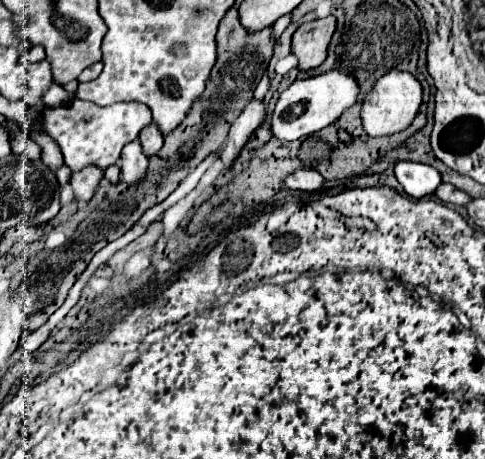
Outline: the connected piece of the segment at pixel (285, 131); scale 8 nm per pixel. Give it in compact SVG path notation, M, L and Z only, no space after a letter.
M328 70L318 76L310 76L306 80L296 80L288 90L284 90L276 102L272 132L284 140L298 140L302 136L312 136L314 132L334 124L344 110L354 106L360 96L360 84L352 74L344 74L340 70Z

